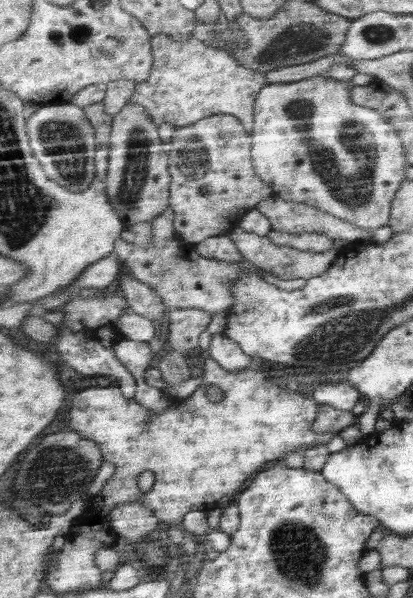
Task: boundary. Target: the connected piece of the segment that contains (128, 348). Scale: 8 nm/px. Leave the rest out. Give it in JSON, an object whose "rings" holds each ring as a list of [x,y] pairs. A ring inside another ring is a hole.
{"rings":[[[128,339],[120,341],[114,348],[126,370],[138,379],[144,379],[144,373],[151,368],[151,362],[157,352],[157,346],[153,343]]]}

